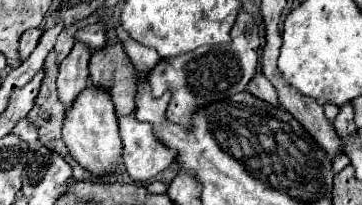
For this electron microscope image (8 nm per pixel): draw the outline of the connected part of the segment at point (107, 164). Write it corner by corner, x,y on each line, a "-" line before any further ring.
93,87
81,93
81,97
77,99
77,105
73,105
73,109
69,109
65,115
63,141
69,147
71,157
93,177
105,177
105,175
117,173
123,145
119,137
117,117
113,113
113,103
109,101
109,97
105,97
105,93

